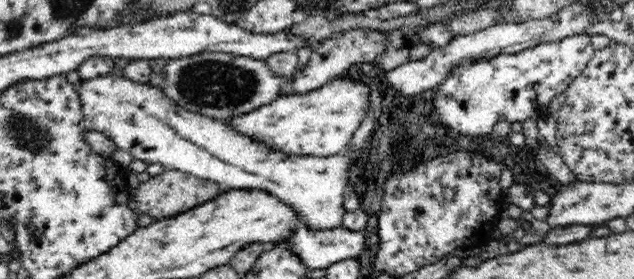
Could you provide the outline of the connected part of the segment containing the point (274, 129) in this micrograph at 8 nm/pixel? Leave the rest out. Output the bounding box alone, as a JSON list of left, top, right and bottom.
[228,77,369,157]

